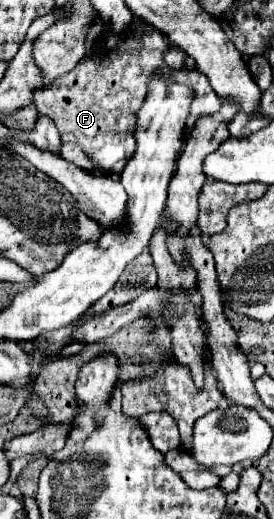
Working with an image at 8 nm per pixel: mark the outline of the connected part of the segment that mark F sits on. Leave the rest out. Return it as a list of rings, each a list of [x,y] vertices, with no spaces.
[[[134,21],[124,31],[118,31],[118,33],[112,29],[106,29],[102,37],[94,43],[92,55],[84,57],[84,61],[80,61],[80,65],[72,69],[72,73],[66,73],[64,77],[56,79],[50,87],[34,92],[37,111],[50,117],[56,123],[60,139],[64,143],[68,141],[78,143],[100,173],[120,175],[136,151],[136,139],[134,139],[134,133],[138,129],[136,113],[146,101],[146,95],[148,95],[146,83],[150,81],[154,73],[158,73],[162,81],[168,79],[172,73],[172,69],[164,61],[164,53],[168,49],[170,49],[168,39],[156,27],[142,21]]]

